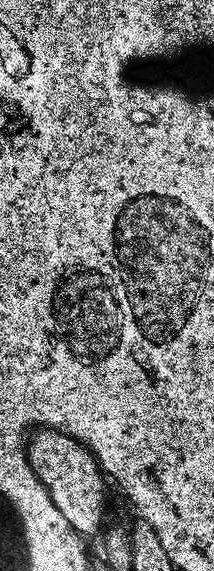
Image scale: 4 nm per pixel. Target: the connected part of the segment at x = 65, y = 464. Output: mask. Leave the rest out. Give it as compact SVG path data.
M43 428L30 437L27 457L31 463L32 476L40 479L53 504L61 510L62 517L69 521L69 526L73 526L73 530L84 538L90 538L95 531L96 535L105 524L103 515L107 512L108 481L103 469L95 461L95 455L64 432Z

